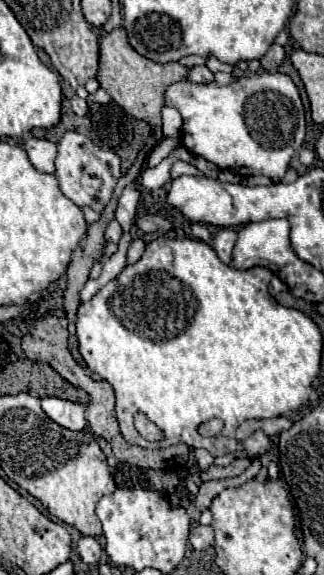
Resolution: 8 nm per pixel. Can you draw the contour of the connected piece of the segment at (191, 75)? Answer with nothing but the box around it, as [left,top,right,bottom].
[186,65,214,83]

